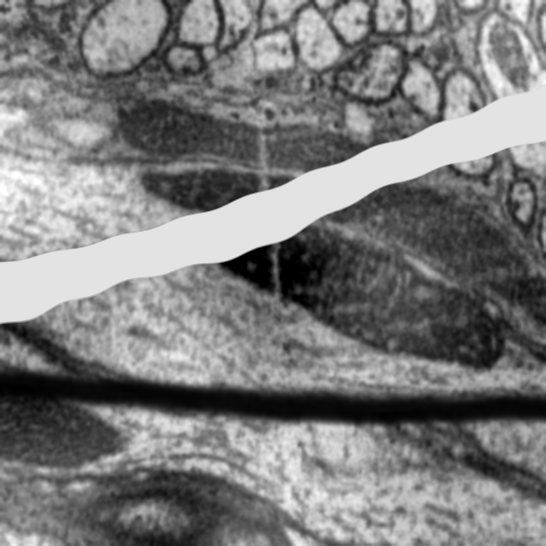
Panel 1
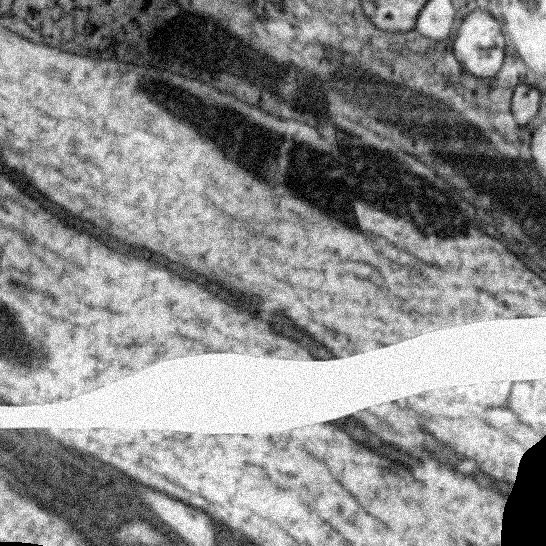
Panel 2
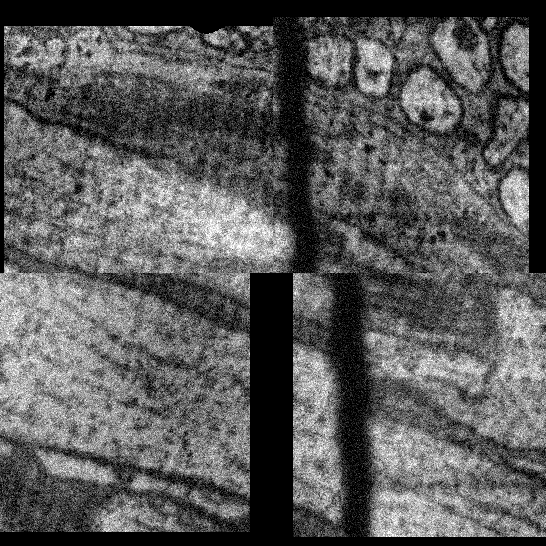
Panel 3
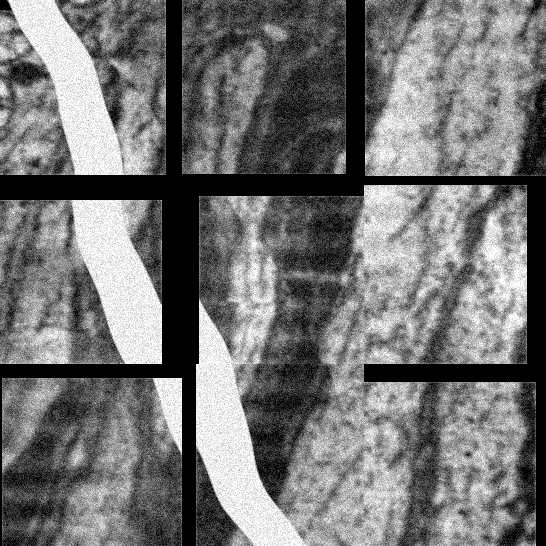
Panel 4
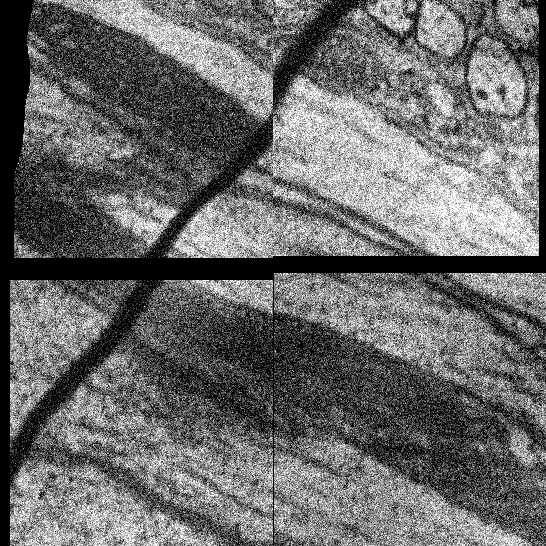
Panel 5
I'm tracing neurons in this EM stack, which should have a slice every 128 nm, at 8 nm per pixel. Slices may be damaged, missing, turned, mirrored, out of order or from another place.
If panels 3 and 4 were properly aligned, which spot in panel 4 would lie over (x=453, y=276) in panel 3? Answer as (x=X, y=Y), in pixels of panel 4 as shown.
(x=212, y=75)

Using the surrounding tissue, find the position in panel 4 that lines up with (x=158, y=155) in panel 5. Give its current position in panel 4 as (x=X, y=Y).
(x=85, y=506)

